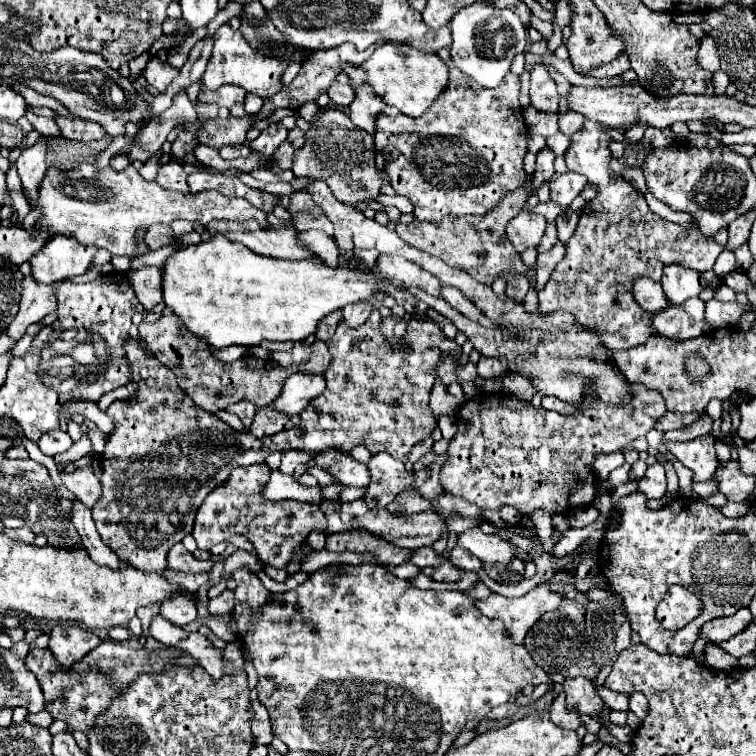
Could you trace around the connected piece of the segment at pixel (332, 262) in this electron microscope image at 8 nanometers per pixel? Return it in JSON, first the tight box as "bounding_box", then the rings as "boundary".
{"bounding_box":[299,230,339,267],"boundary":[[[307,230],[307,232],[299,232],[299,238],[301,238],[303,246],[309,248],[315,256],[323,258],[325,264],[330,267],[338,266],[339,250],[337,250],[337,244],[331,236],[327,236],[321,230]]]}

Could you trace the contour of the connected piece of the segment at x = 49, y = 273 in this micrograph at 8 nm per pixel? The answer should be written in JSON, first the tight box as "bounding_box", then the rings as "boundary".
{"bounding_box":[29,234,95,284],"boundary":[[[57,234],[29,262],[37,282],[53,284],[85,274],[93,258],[95,254],[91,254],[89,246],[81,246],[75,238]]]}

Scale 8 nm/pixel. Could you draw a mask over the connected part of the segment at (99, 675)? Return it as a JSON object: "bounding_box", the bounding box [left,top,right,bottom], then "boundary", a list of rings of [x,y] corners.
{"bounding_box":[27,640,201,734],"boundary":[[[105,640],[95,650],[91,650],[81,662],[77,662],[77,666],[71,666],[69,670],[57,666],[53,652],[49,652],[47,648],[31,648],[27,666],[33,670],[33,674],[41,684],[41,690],[45,694],[45,710],[53,716],[53,720],[63,720],[67,724],[69,734],[77,730],[87,734],[93,728],[97,714],[101,714],[101,710],[109,710],[109,702],[113,702],[113,698],[119,698],[125,692],[125,688],[133,684],[133,678],[139,678],[147,670],[161,672],[167,666],[193,668],[201,664],[187,650],[175,646],[163,646],[161,650],[149,654],[145,648],[133,650],[125,648],[121,642]]]}

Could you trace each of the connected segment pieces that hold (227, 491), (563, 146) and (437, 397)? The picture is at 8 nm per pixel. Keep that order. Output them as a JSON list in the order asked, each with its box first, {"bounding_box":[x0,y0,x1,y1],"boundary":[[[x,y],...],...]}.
[{"bounding_box":[193,464,327,568],"boundary":[[[267,464],[239,466],[225,482],[211,490],[211,494],[199,506],[193,524],[193,536],[201,550],[209,550],[215,544],[229,542],[233,534],[241,534],[253,544],[259,560],[265,566],[283,568],[289,564],[293,548],[303,544],[311,530],[327,530],[327,520],[317,504],[265,500],[261,496],[261,490],[267,484],[269,474],[271,470]]]},{"bounding_box":[547,132,570,155],"boundary":[[[561,132],[547,138],[547,146],[557,155],[563,155],[569,148],[570,138]]]},{"bounding_box":[429,382,461,418],"boundary":[[[435,382],[433,390],[431,390],[431,402],[429,402],[435,418],[439,418],[442,414],[455,414],[461,406],[461,400],[451,396],[447,392],[447,388],[441,382]]]}]

